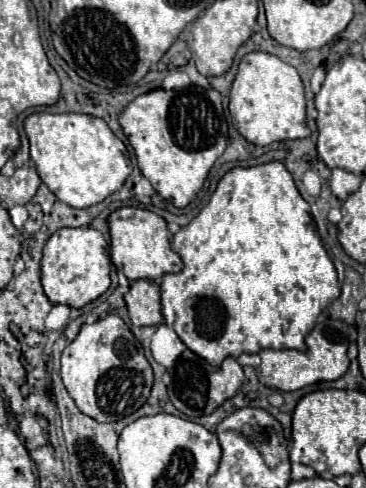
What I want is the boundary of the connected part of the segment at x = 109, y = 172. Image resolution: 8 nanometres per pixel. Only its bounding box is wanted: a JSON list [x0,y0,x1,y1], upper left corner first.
[25,112,131,208]

